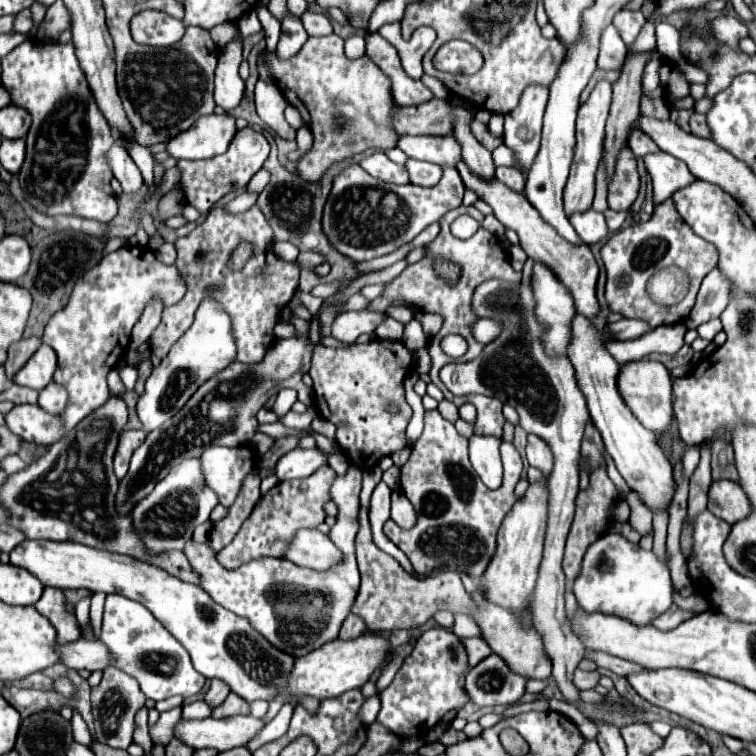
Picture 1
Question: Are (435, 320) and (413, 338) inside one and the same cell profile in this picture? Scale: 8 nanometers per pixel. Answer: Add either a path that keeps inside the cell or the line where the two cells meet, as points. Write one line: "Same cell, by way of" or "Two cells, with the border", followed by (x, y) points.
Two cells, with the border (414, 318), (417, 318), (421, 322), (421, 325), (423, 326), (423, 331), (425, 332), (425, 335), (428, 337), (429, 341)

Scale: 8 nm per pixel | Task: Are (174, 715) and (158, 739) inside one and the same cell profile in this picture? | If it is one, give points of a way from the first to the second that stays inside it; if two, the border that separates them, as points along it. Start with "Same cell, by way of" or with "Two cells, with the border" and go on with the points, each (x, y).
Same cell, by way of (164, 727)

